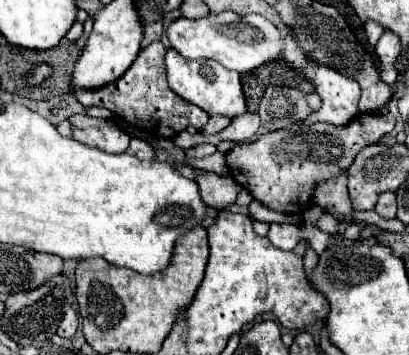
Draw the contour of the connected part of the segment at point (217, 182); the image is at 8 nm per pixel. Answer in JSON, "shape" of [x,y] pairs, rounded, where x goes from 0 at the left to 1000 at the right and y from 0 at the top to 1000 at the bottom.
{"shape":[[[487,482],[477,510],[487,521],[496,572],[511,583],[545,583],[555,572],[570,572],[589,538],[589,521],[575,515],[565,499],[545,499],[511,482]]]}

